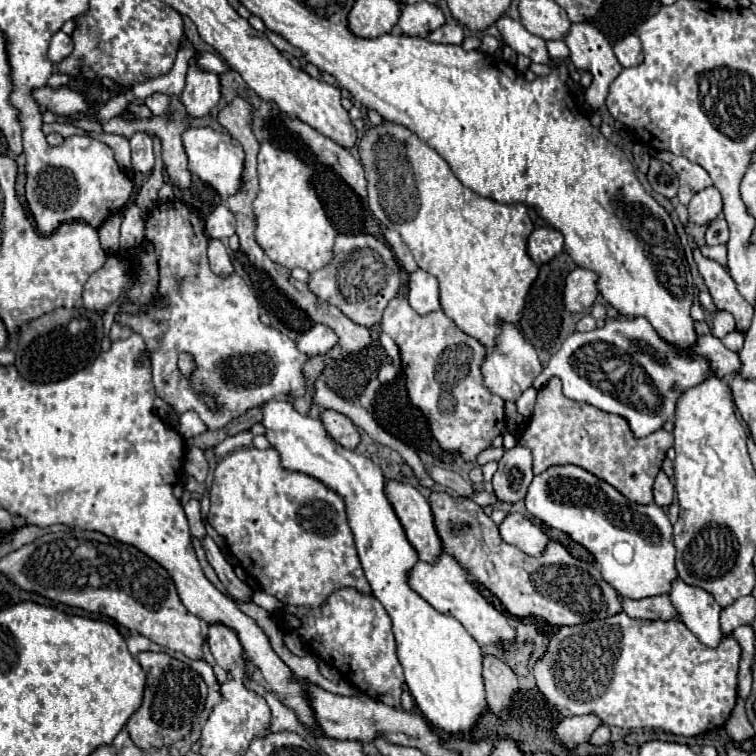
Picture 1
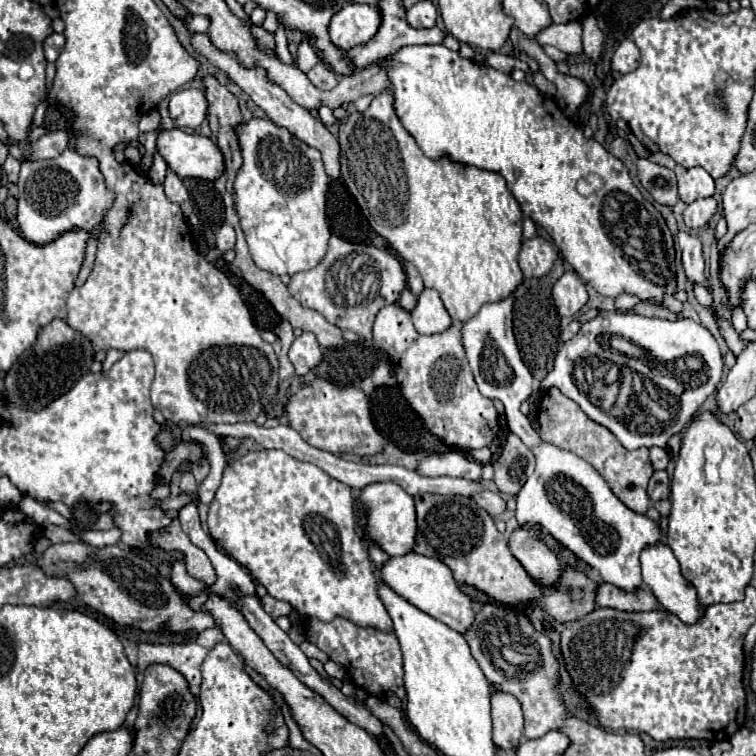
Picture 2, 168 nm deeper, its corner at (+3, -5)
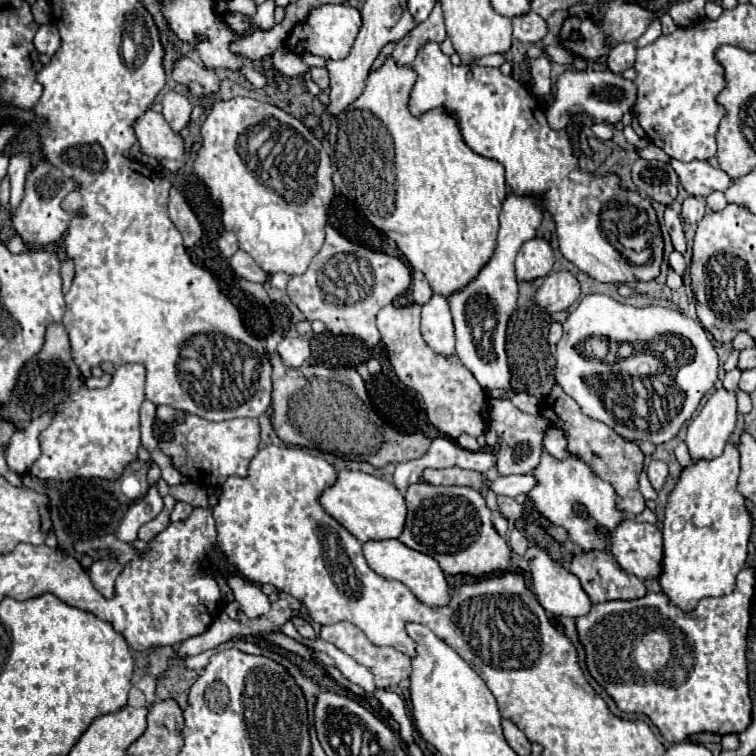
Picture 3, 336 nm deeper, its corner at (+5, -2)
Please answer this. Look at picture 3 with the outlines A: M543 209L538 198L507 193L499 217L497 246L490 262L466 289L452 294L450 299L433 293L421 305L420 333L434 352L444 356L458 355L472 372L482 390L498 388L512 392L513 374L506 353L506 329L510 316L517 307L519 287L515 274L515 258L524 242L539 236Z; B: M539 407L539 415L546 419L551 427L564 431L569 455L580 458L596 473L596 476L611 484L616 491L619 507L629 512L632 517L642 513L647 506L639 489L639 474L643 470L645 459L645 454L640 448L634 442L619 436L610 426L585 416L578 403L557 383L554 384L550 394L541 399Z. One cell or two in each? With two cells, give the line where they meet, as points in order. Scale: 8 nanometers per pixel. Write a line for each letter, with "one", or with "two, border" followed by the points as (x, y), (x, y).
A: two, border (448, 299), (447, 304), (454, 328), (455, 354)
B: one

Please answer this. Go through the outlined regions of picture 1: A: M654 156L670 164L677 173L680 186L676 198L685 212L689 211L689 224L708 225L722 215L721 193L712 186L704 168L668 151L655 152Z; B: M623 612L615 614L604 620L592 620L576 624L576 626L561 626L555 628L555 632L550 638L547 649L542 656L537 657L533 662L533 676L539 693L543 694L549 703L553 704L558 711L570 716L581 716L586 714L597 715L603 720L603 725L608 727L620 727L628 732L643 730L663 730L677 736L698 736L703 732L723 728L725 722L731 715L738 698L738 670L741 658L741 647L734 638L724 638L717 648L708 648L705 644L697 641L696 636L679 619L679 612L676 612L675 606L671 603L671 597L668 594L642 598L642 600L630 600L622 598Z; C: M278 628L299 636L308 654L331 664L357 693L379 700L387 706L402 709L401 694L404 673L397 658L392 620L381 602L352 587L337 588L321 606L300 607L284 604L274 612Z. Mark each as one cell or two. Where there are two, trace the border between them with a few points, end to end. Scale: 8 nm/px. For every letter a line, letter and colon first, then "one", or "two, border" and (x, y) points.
A: two, border (711, 185), (697, 191), (684, 208)
B: two, border (623, 611), (630, 617), (637, 619), (661, 619), (663, 621), (678, 619)
C: one

